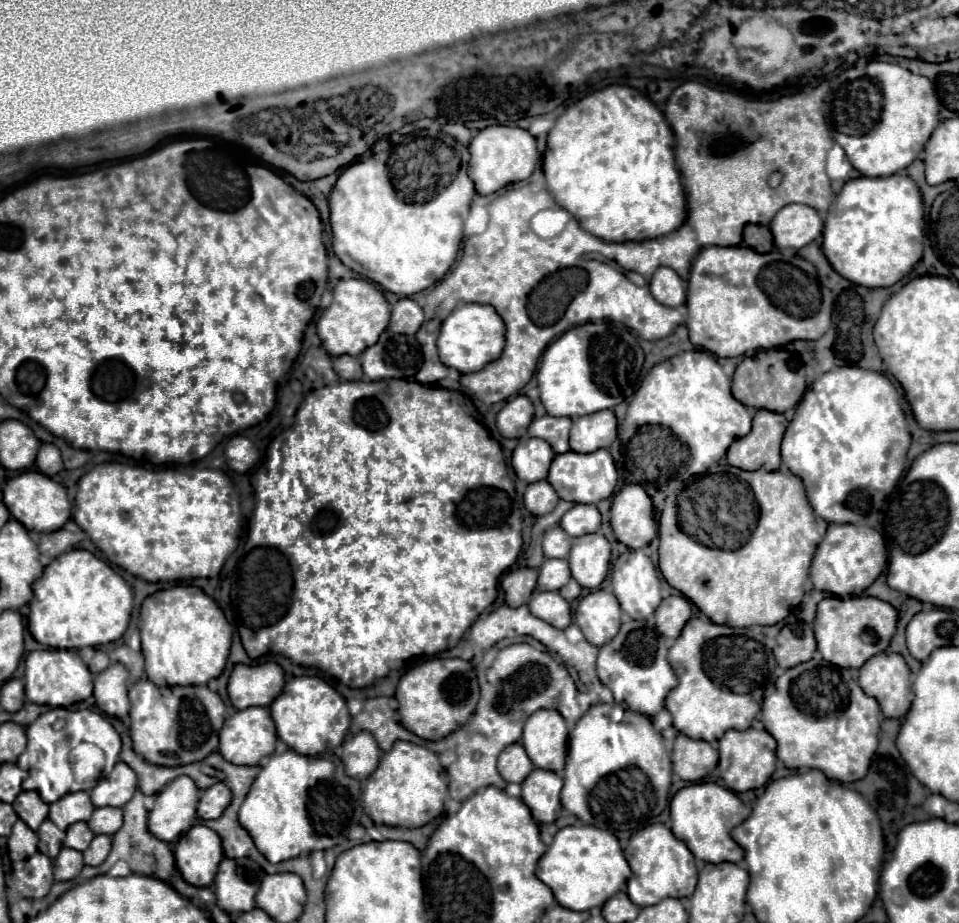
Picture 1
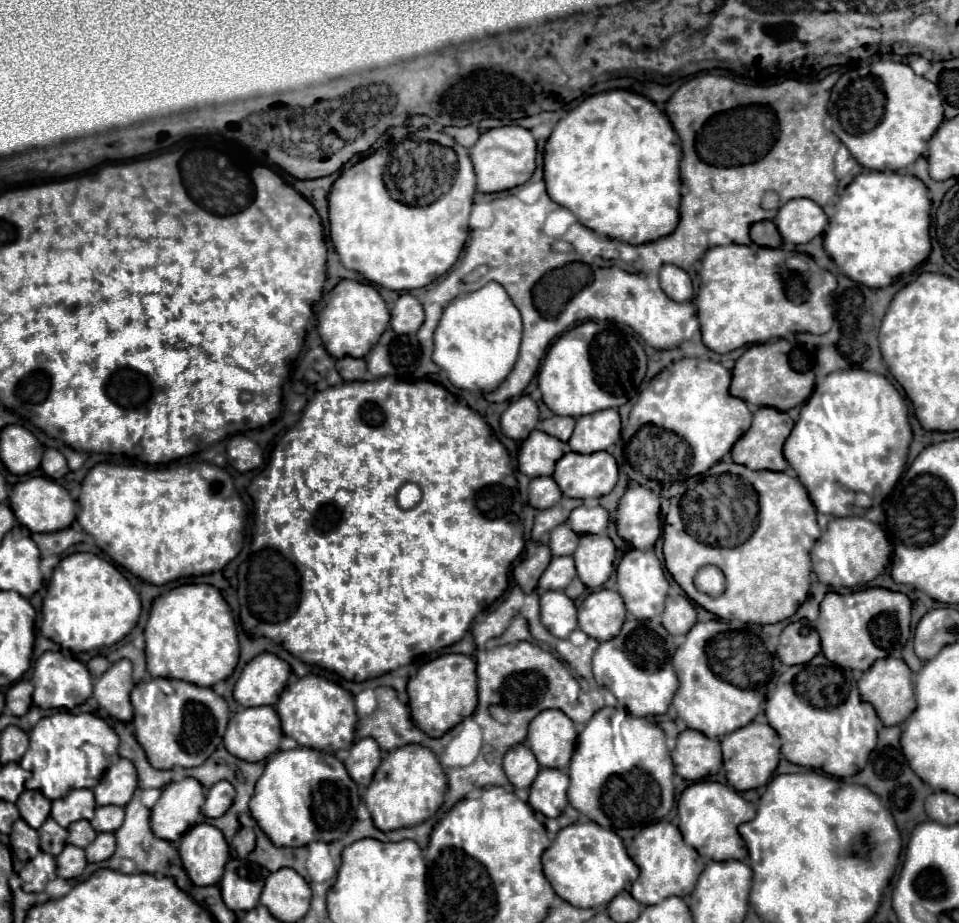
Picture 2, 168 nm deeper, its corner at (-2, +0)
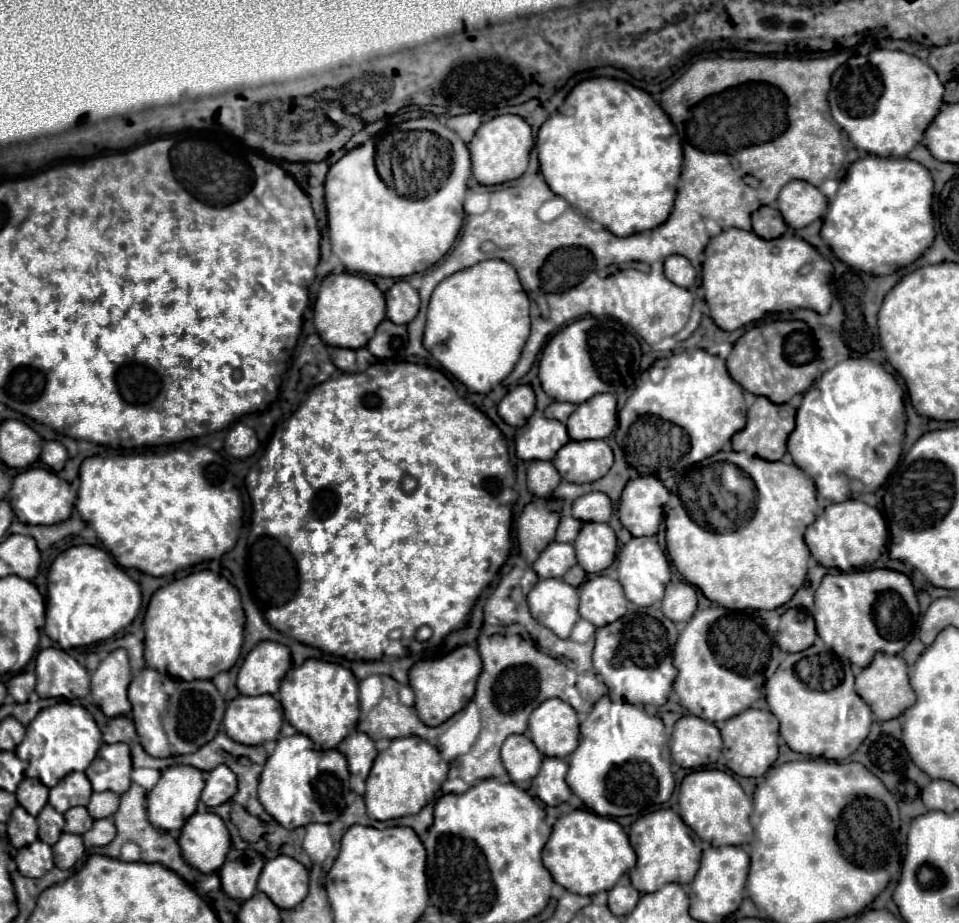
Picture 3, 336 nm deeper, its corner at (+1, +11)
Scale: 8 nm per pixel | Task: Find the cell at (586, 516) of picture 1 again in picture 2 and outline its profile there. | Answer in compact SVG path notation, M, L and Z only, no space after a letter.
M576 507L570 517L568 525L574 529L574 533L584 535L584 533L602 533L608 525L608 511L598 507Z

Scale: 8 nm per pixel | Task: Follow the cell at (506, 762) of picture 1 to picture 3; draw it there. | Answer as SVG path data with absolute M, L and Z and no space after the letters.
M521 734L521 736L509 736L503 742L501 760L511 780L519 784L531 780L539 772L543 754L539 754L535 744L525 734Z

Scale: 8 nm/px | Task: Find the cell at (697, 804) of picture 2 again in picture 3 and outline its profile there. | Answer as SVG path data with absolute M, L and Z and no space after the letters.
M697 770L683 778L679 788L679 814L683 822L705 842L713 846L723 844L747 844L753 840L753 828L749 816L753 810L753 798L743 792L739 782L721 770Z

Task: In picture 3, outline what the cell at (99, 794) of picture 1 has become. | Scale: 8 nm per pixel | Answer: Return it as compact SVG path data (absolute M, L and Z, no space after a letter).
M123 742L103 744L99 748L97 758L85 770L87 778L95 792L111 790L115 794L123 794L131 786L131 754L129 746Z

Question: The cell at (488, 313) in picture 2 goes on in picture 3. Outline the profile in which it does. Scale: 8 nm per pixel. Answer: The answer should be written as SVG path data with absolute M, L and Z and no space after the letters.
M491 258L477 262L471 268L459 270L435 286L427 310L423 346L447 372L451 372L459 382L463 382L469 392L487 394L493 386L505 380L507 374L511 374L525 346L525 340L529 338L529 332L531 332L529 296L523 290L519 276L515 274L515 268L509 262Z

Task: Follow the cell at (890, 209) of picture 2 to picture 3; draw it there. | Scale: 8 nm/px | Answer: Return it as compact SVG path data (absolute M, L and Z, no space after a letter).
M865 156L849 166L847 178L839 184L839 192L835 200L829 204L829 210L823 218L821 236L831 246L833 254L851 268L873 276L893 274L897 268L915 262L933 244L935 230L933 230L931 200L933 200L933 178L923 164L913 162L909 158Z

